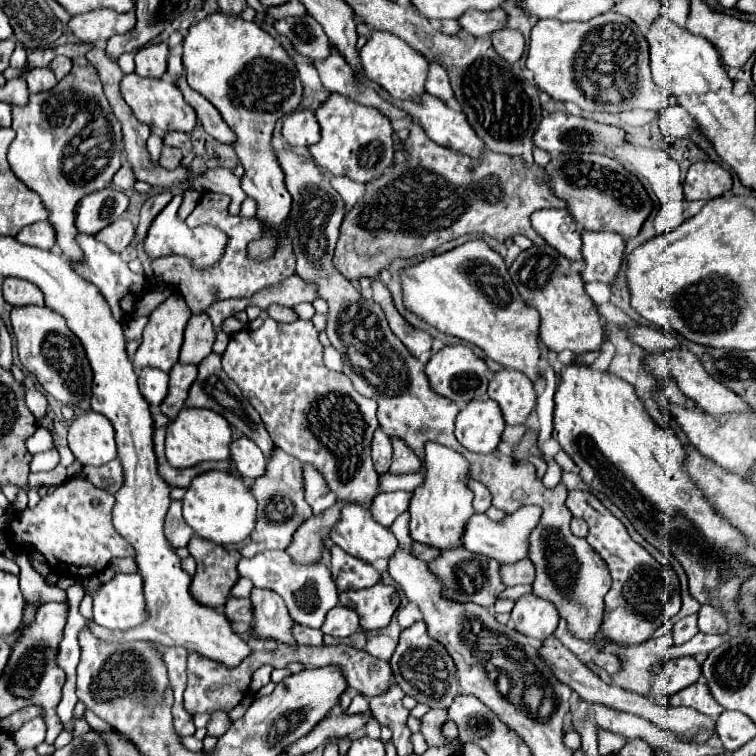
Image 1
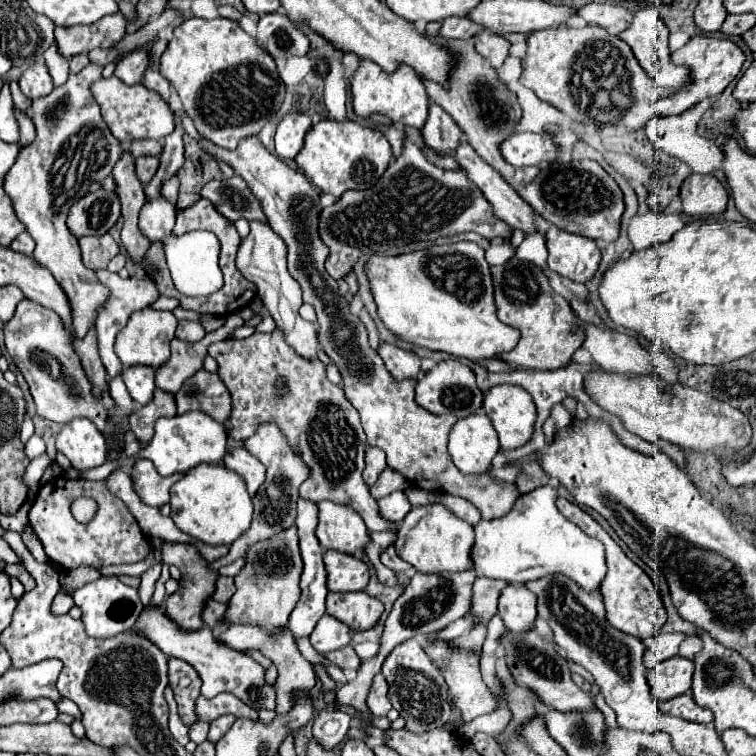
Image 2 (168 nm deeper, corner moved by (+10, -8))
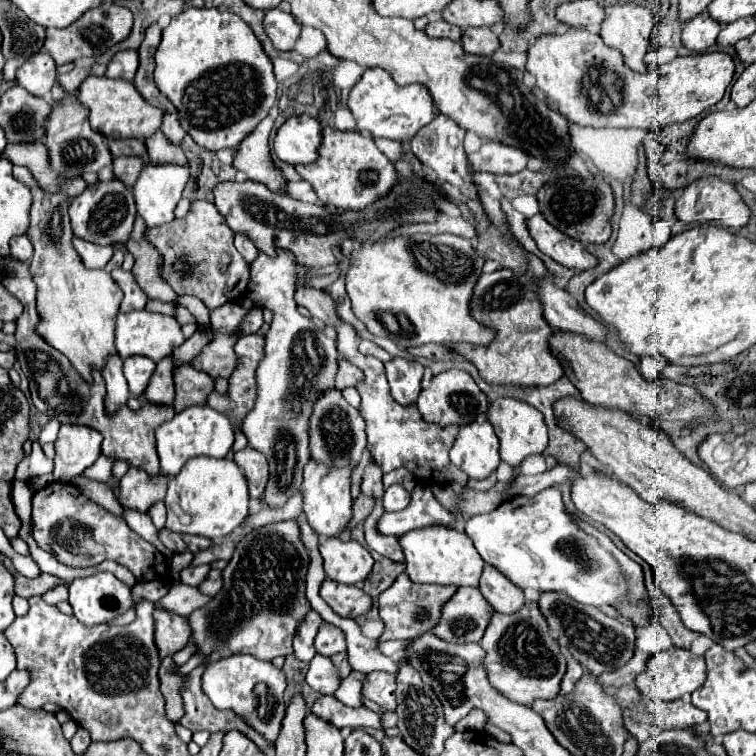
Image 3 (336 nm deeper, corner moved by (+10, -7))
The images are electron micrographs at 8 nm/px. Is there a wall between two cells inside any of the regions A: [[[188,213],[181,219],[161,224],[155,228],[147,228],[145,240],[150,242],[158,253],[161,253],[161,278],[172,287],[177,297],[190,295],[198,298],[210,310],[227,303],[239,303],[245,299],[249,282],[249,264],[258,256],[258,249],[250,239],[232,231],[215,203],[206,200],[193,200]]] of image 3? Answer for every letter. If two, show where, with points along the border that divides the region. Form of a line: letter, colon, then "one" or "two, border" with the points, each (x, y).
A: two, border (235, 233), (233, 237), (235, 249), (248, 265)

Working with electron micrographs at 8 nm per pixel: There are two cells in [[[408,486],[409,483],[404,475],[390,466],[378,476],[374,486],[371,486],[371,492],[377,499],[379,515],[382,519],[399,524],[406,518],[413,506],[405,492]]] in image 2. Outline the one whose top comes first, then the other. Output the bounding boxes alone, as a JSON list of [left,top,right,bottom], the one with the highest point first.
[[371,466,409,499],[377,491,413,524]]

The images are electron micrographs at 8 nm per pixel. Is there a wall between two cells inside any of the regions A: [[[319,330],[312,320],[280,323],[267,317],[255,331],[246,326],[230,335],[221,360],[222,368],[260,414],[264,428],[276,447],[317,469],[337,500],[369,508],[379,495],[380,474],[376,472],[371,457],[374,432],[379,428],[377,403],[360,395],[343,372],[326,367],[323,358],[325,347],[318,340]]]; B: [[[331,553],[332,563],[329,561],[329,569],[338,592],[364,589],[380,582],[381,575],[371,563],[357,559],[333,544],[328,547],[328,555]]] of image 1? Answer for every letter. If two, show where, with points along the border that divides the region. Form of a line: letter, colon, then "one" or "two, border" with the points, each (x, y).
A: one
B: one

